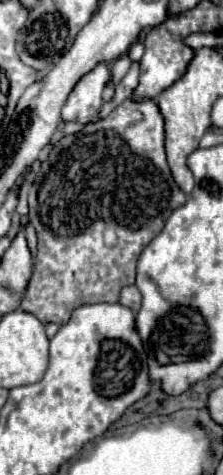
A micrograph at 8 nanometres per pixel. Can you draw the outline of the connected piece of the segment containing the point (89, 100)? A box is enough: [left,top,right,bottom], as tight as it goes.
[63,63,111,123]

